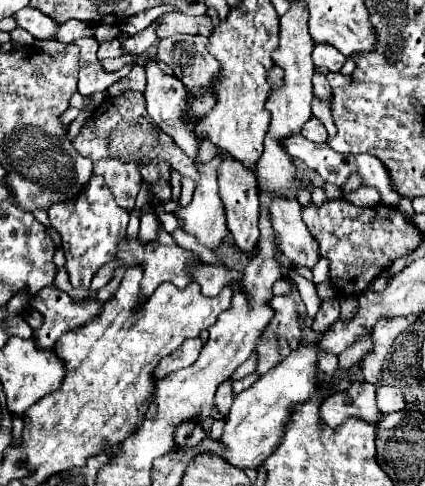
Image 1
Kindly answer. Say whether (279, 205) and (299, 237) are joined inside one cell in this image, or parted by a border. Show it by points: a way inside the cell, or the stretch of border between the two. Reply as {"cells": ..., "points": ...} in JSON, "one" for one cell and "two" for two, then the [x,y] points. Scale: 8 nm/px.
{"cells":"one","points":[[292,219]]}

